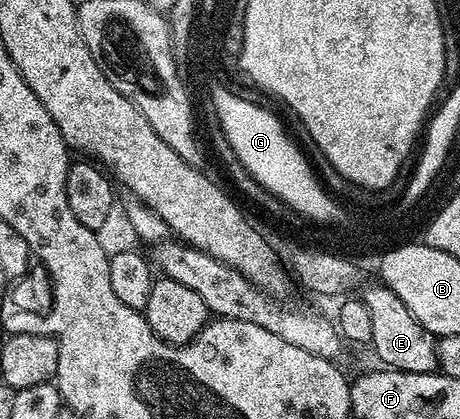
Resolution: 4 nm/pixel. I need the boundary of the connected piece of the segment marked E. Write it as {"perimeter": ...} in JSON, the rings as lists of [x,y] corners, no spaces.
{"perimeter":[[[375,282],[362,293],[362,299],[366,310],[370,310],[370,323],[372,324],[372,343],[371,351],[376,351],[376,356],[381,360],[385,369],[397,368],[399,372],[434,372],[437,371],[438,361],[436,358],[437,337],[433,336],[423,328],[414,318],[414,314],[410,314],[410,310],[406,310],[406,306],[402,302],[402,298],[398,298],[391,290],[384,285],[383,282]]]}

